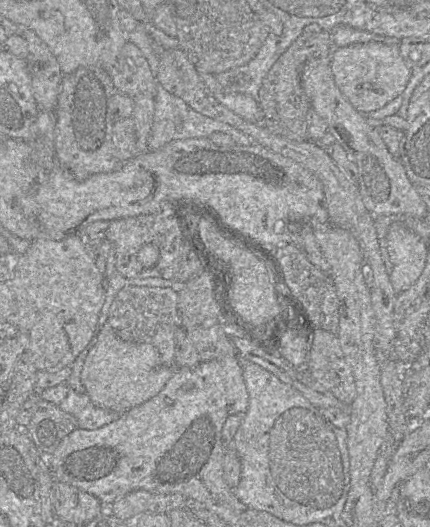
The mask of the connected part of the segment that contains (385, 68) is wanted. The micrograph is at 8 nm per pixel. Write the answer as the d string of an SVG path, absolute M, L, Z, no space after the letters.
M381 42L333 48L330 68L337 87L359 113L378 110L401 95L412 73L400 54L399 45Z

